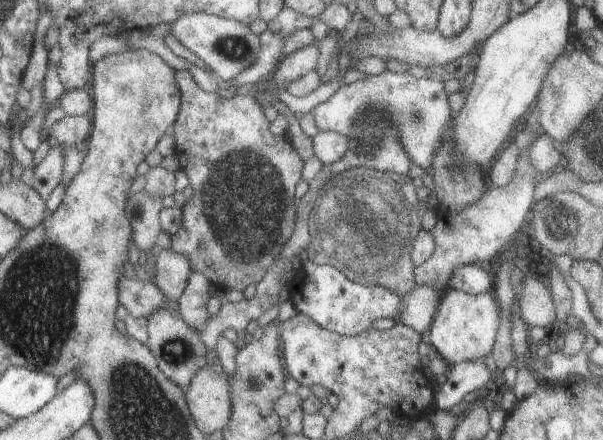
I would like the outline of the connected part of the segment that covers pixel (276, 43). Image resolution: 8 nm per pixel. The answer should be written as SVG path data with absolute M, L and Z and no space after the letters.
M264 30L259 34L258 56L254 58L254 62L232 76L228 80L230 87L237 87L243 84L253 84L269 77L275 70L275 66L282 59L282 36L272 34L270 30Z

